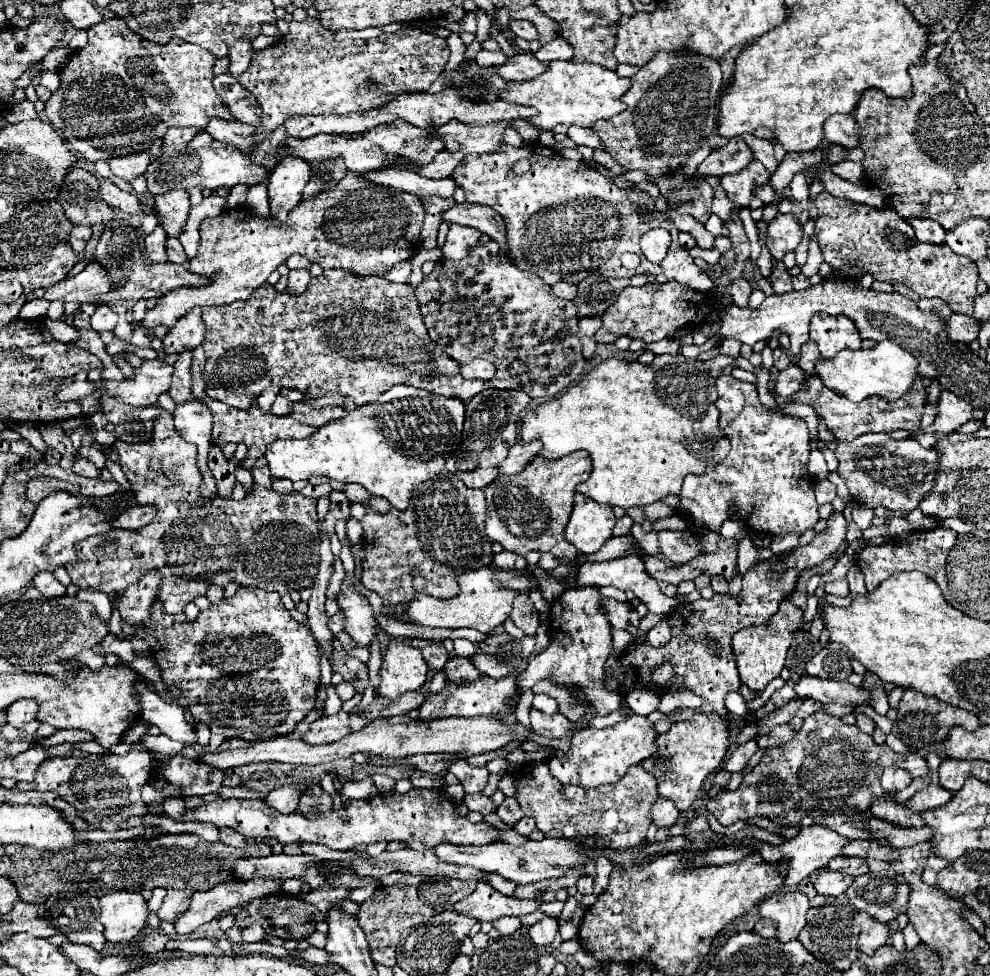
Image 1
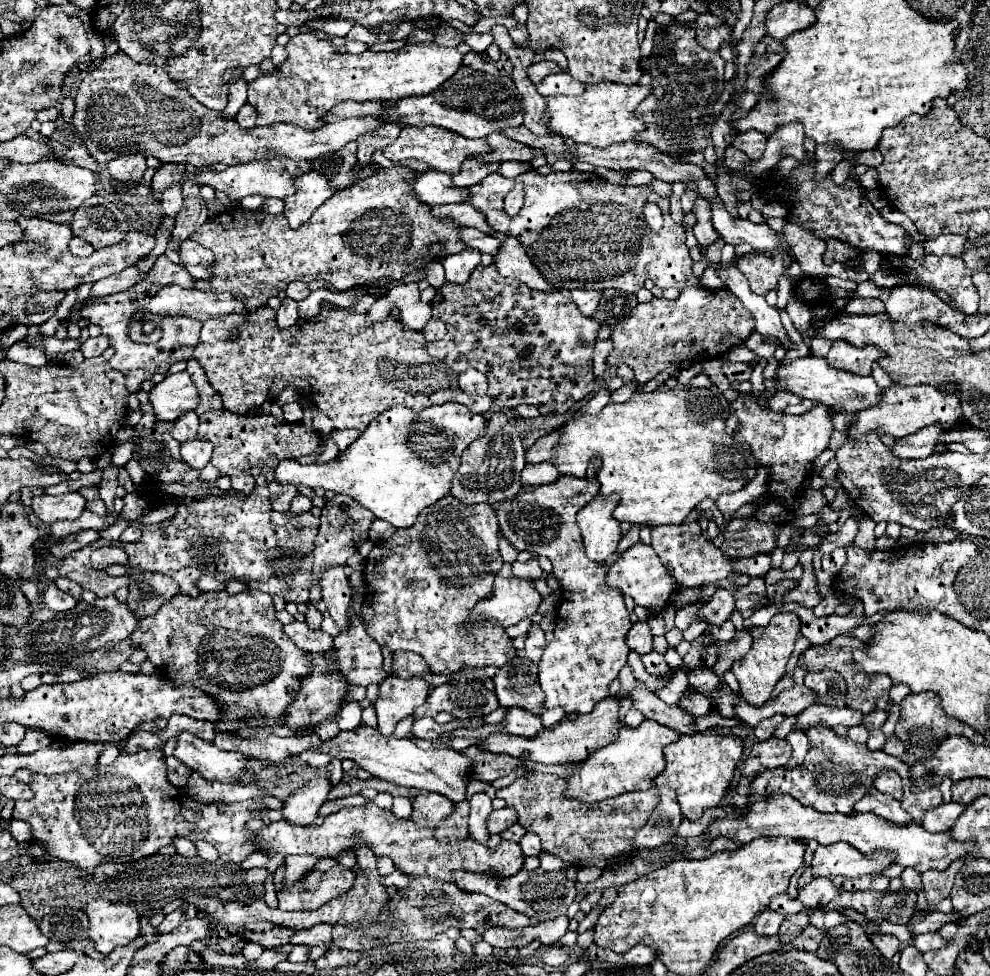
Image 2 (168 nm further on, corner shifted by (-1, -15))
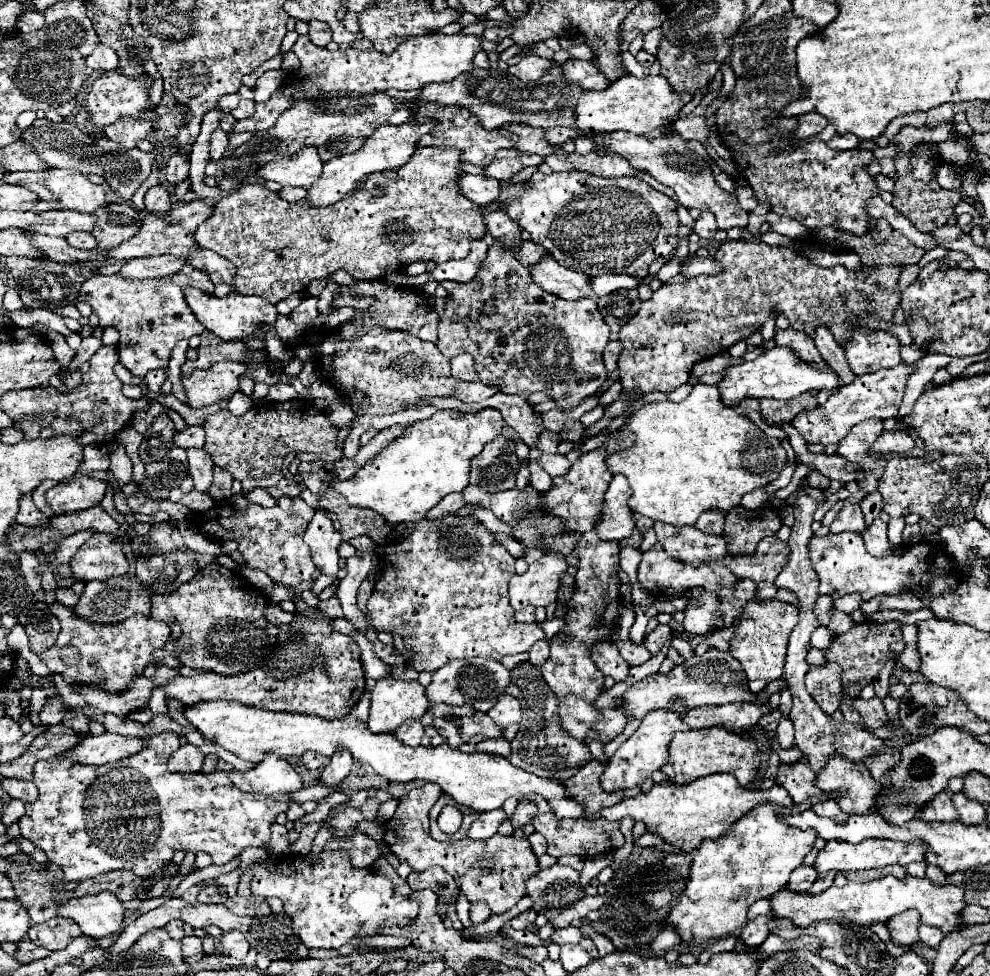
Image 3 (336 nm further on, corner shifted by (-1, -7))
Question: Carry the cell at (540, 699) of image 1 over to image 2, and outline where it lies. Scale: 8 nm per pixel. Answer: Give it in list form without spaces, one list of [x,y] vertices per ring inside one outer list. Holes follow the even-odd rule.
[[[556,706],[556,708],[546,708],[546,710],[540,714],[540,718],[542,718],[544,728],[548,728],[548,726],[554,726],[556,722],[560,722],[560,720],[564,718],[564,710],[562,710],[560,706]]]

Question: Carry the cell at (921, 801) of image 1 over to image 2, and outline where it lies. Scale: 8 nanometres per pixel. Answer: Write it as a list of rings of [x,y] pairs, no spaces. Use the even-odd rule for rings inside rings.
[[[948,802],[948,804],[940,804],[936,808],[928,808],[920,826],[928,832],[948,832],[954,826],[956,818],[962,814],[962,810],[964,810],[964,806],[956,804],[956,802]]]

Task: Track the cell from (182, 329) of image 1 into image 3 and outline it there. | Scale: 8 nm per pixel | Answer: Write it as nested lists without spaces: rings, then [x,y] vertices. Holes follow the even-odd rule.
[[[186,264],[172,278],[124,279],[120,274],[102,276],[96,274],[80,288],[80,300],[88,302],[100,318],[100,326],[114,326],[120,332],[118,356],[120,362],[134,374],[144,378],[150,370],[168,368],[170,352],[178,340],[192,338],[204,332],[204,326],[196,322],[196,316],[184,300],[184,288],[194,286],[202,292],[214,294],[214,284],[206,272],[200,272]]]

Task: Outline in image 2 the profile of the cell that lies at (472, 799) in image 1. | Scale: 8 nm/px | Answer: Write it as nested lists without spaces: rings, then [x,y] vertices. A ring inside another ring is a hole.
[[[504,808],[504,810],[494,810],[488,816],[488,832],[490,834],[500,834],[504,832],[508,826],[512,826],[516,822],[516,810],[514,808]]]

